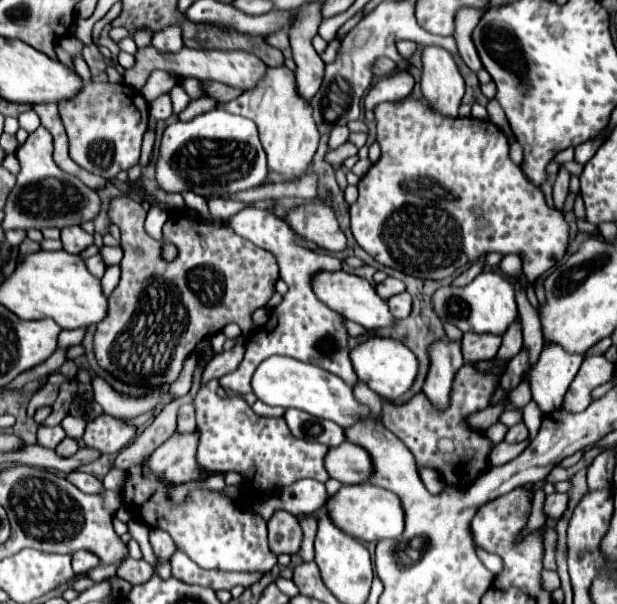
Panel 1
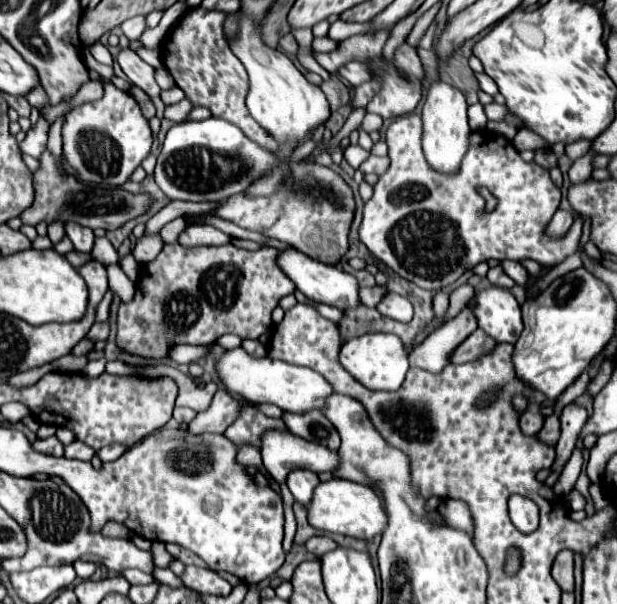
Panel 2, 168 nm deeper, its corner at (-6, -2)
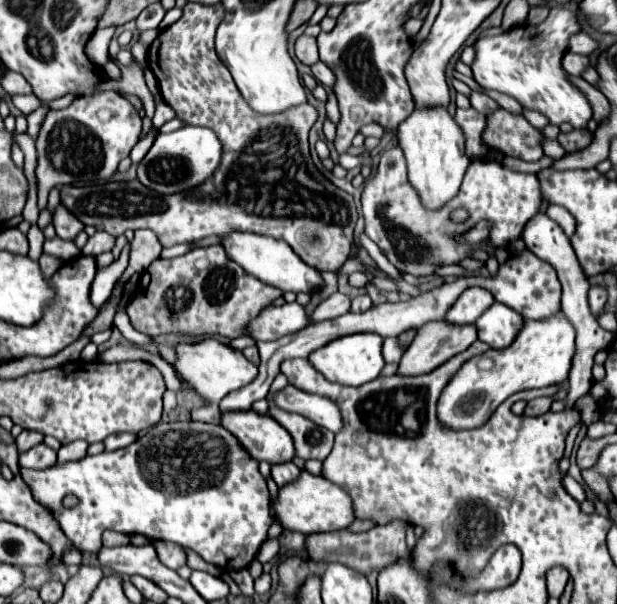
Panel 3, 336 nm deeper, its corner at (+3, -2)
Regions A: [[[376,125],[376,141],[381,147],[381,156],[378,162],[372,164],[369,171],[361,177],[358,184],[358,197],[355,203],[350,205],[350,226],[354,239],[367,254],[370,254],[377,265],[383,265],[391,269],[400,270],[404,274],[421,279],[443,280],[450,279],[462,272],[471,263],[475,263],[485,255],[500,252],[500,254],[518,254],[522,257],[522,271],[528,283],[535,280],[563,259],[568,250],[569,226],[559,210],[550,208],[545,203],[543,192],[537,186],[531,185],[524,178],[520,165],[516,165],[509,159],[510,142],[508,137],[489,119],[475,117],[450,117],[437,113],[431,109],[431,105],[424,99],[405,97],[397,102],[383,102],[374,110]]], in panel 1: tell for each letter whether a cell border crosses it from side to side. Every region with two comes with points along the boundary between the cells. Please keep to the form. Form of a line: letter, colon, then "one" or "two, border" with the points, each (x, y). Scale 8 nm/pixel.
A: one

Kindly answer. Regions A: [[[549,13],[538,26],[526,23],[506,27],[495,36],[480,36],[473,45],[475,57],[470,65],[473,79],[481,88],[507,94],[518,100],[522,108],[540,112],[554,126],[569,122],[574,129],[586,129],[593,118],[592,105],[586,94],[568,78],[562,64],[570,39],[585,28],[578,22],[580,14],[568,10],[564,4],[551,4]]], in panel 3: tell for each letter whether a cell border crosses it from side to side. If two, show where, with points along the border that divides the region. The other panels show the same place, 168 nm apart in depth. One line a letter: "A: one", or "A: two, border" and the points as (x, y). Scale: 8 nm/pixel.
A: one

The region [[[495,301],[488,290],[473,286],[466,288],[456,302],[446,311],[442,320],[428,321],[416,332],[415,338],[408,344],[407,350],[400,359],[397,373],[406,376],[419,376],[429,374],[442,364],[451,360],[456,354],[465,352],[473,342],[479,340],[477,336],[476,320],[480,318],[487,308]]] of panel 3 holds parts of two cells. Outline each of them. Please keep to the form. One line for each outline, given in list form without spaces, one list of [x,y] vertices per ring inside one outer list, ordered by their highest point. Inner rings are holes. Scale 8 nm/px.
[[[473,286],[466,288],[456,302],[446,311],[444,321],[455,326],[465,326],[475,324],[487,308],[495,301],[494,296],[488,290]]]
[[[444,319],[428,321],[416,332],[415,338],[408,344],[407,350],[400,359],[397,373],[406,376],[429,374],[442,364],[451,360],[456,354],[465,352],[473,342],[479,340],[475,324],[455,326],[445,323]]]

